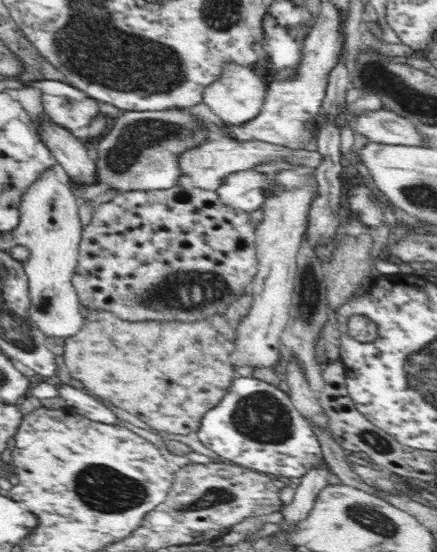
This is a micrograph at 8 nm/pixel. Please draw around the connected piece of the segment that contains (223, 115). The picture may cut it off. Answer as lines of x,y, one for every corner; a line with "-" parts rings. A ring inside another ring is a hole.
228,62
224,63
219,78
204,89
203,103
208,105
224,124
238,127
255,119
260,114
266,95
267,88
264,81
252,72
251,68

